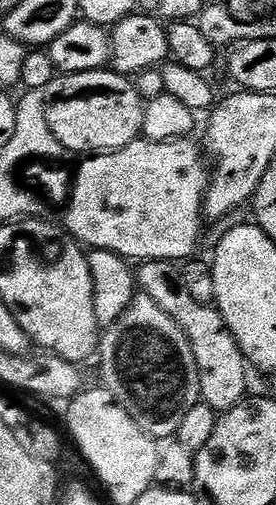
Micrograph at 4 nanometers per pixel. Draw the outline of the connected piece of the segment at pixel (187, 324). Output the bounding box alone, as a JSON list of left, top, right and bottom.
[136,261,248,415]

